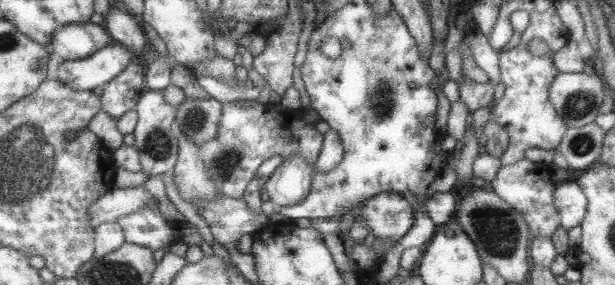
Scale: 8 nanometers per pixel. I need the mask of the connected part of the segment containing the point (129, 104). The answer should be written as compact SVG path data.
M132 65L106 86L102 97L103 110L120 119L139 106L148 90L147 72L143 72L140 66Z

